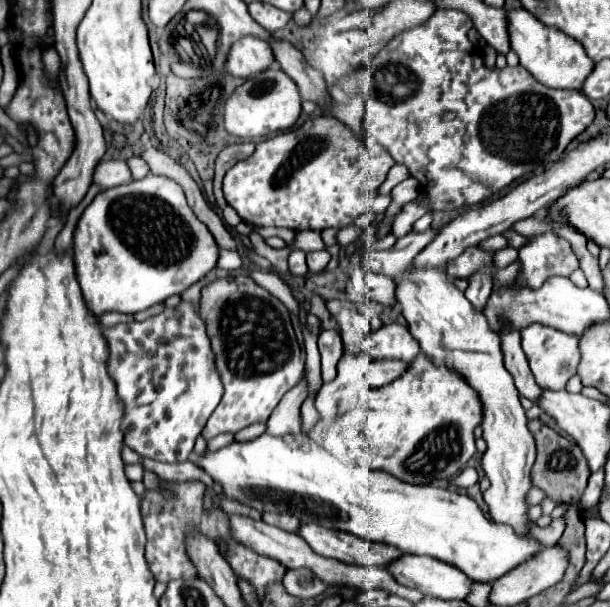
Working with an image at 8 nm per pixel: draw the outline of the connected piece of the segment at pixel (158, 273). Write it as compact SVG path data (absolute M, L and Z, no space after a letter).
M148 174L142 180L102 190L80 216L74 232L76 276L88 308L98 316L106 312L136 314L168 296L182 294L216 268L218 256L220 248L210 230L192 214L182 188L166 176Z

